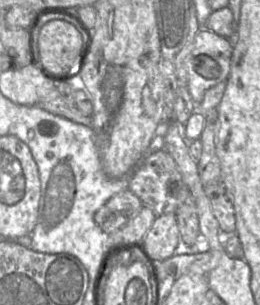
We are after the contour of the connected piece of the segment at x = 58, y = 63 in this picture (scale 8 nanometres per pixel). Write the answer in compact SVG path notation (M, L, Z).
M52 20L48 23L37 23L32 30L34 53L39 64L50 74L56 75L67 72L74 64L80 51L84 47L84 40L78 27L68 20Z

